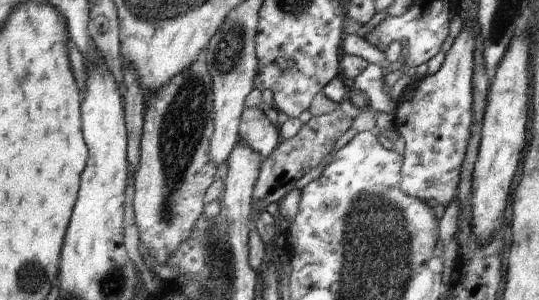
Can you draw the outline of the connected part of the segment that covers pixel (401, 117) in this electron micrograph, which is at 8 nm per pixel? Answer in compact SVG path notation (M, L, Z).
M463 25L461 34L451 45L441 69L435 75L422 79L416 77L411 85L403 90L401 99L396 102L393 129L405 140L405 154L402 156L400 172L400 189L405 196L447 208L458 193L461 167L472 133L474 51L475 39L472 30Z

